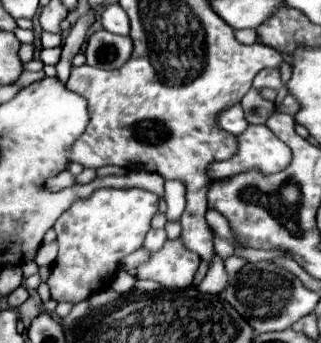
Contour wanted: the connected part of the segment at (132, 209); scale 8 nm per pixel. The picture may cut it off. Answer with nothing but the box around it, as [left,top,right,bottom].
[48,189,158,305]

